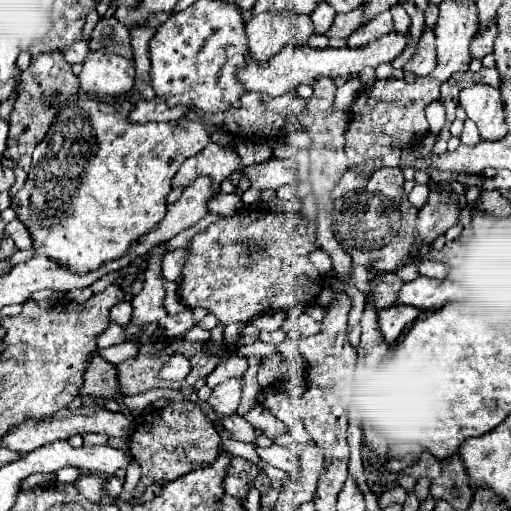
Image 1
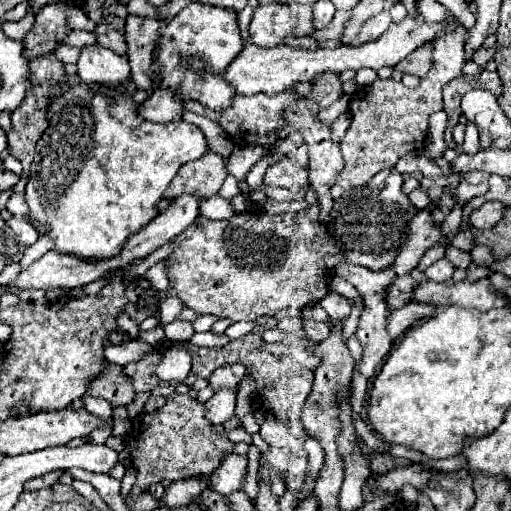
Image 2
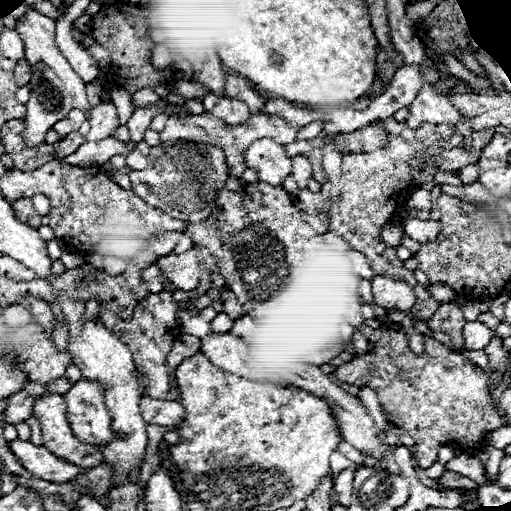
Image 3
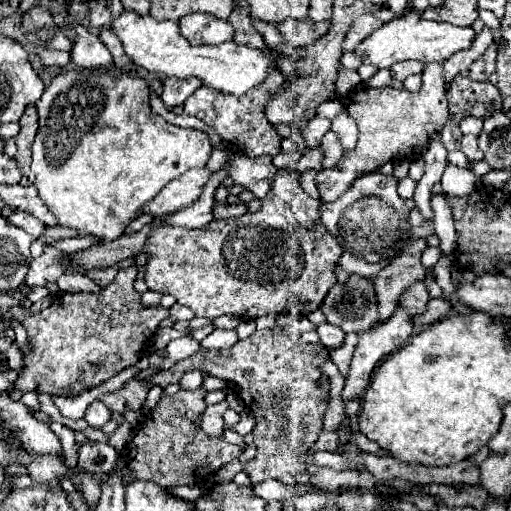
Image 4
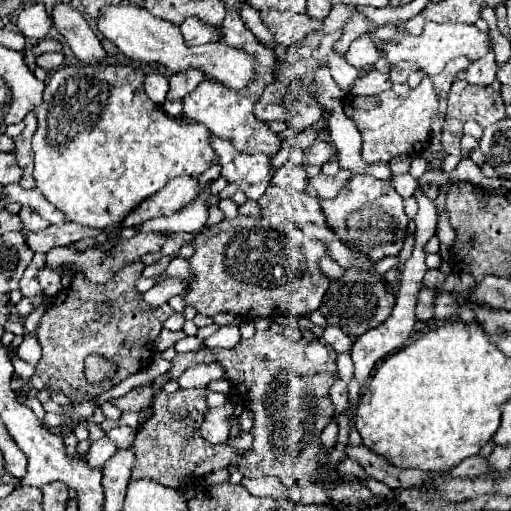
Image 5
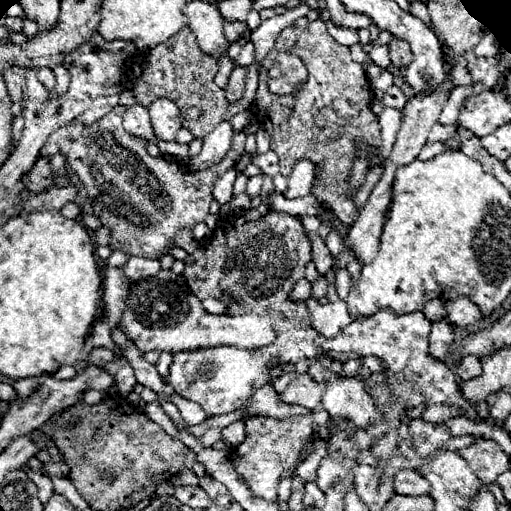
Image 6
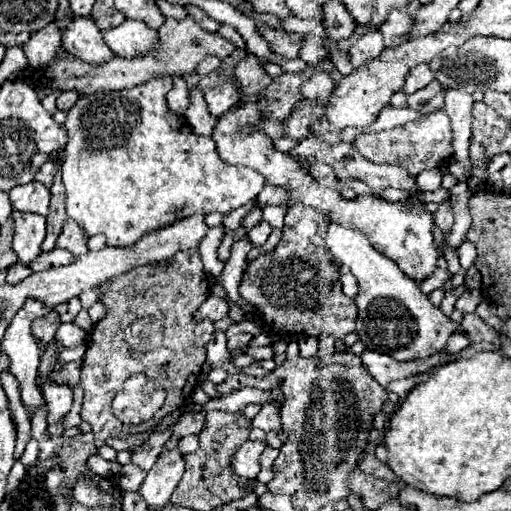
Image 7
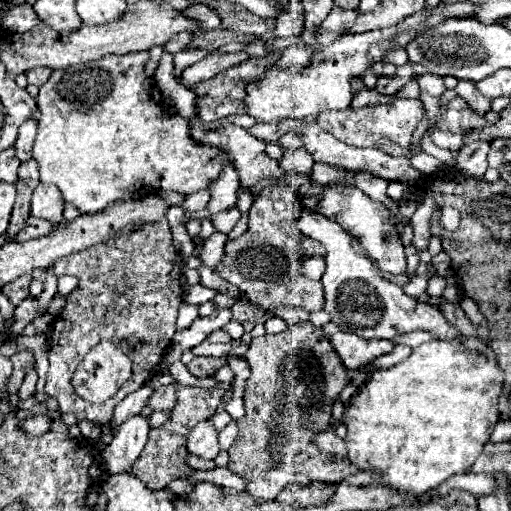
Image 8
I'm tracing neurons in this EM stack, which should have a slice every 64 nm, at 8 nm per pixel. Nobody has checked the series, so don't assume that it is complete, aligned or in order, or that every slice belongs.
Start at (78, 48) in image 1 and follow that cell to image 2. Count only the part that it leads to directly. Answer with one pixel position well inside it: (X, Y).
(69, 55)

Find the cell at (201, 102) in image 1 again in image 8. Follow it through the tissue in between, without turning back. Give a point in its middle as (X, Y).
(179, 42)

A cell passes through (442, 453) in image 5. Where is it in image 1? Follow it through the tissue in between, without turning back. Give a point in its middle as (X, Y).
(460, 373)

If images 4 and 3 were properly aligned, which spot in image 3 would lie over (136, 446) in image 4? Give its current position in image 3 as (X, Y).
(489, 286)

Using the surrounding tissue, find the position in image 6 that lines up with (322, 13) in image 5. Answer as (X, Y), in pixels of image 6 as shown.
(396, 480)

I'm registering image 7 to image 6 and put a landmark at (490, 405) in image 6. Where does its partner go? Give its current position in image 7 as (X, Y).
(226, 20)

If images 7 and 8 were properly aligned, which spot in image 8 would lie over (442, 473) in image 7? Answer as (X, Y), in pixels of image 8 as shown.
(404, 455)

